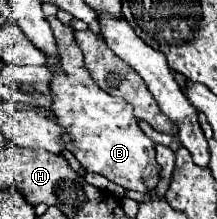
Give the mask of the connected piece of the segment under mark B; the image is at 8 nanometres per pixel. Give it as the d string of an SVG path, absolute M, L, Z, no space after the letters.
M57 16L47 18L57 46L61 68L55 68L55 60L47 58L49 68L53 70L53 114L59 118L59 126L65 134L65 148L81 162L89 172L97 172L109 178L115 184L121 184L127 190L137 190L149 194L161 182L161 166L155 160L155 142L143 134L133 114L133 106L123 98L111 96L95 86L91 74L83 64L81 48L73 38L73 30L63 26Z

